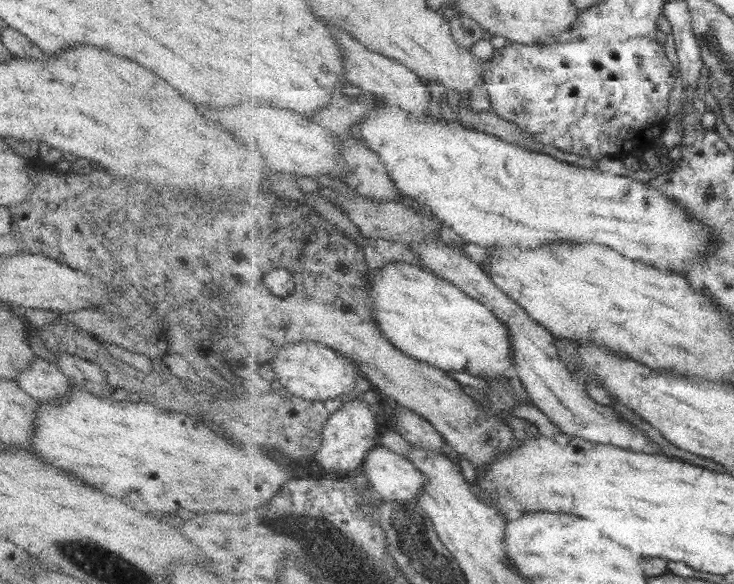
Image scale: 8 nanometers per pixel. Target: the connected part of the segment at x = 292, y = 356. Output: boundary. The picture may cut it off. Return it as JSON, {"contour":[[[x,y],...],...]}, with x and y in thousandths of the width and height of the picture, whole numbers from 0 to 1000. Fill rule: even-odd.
{"contour":[[[406,584],[391,589],[380,610],[361,628],[357,646],[372,651],[373,658],[394,664],[401,676],[422,687],[460,683],[465,676],[481,671],[486,661],[486,644],[492,639],[488,625],[467,604],[444,589],[429,584]],[[372,623],[372,627],[369,627]],[[377,651],[377,654],[375,654]]]}

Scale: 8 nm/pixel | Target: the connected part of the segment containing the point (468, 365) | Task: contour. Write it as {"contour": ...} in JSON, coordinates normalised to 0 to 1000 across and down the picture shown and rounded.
{"contour":[[[538,447],[522,455],[516,466],[508,459],[500,462],[500,503],[518,565],[554,610],[610,637],[636,639],[649,646],[696,644],[699,594],[691,558],[662,522],[638,507],[614,481],[597,474],[576,455]]]}

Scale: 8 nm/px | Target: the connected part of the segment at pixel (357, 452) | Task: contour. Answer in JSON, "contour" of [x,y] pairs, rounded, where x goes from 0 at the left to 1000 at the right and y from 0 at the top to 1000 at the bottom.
{"contour":[[[490,682],[469,688],[462,702],[450,709],[439,745],[440,762],[426,781],[447,815],[455,815],[459,808],[481,812],[492,803],[500,777],[512,764],[514,747],[519,743],[520,729],[511,723],[511,714],[508,695]]]}

